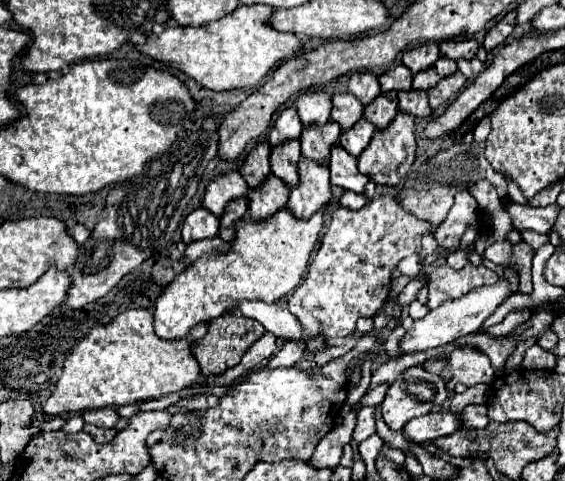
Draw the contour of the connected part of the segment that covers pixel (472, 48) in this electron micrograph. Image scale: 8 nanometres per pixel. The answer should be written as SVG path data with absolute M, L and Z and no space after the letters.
M466 39L466 41L444 41L444 43L440 43L442 57L454 59L454 61L458 61L458 59L474 59L478 47L480 45L474 39Z

